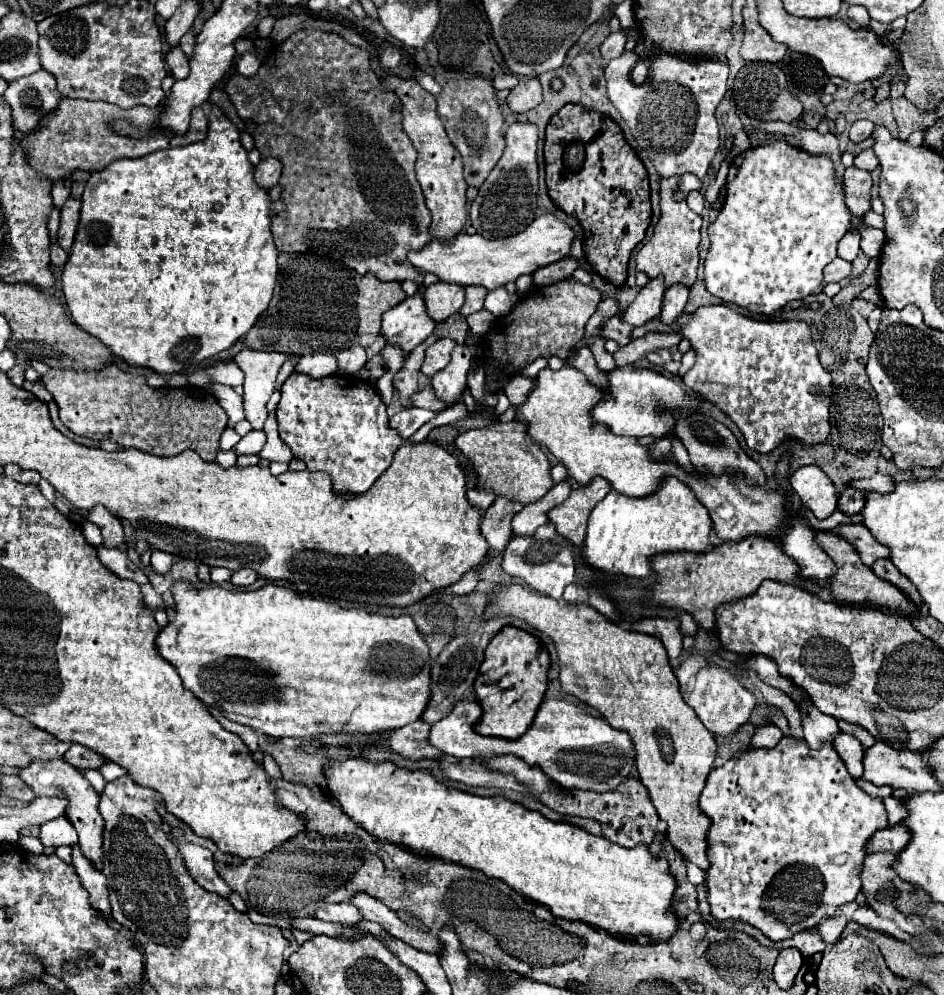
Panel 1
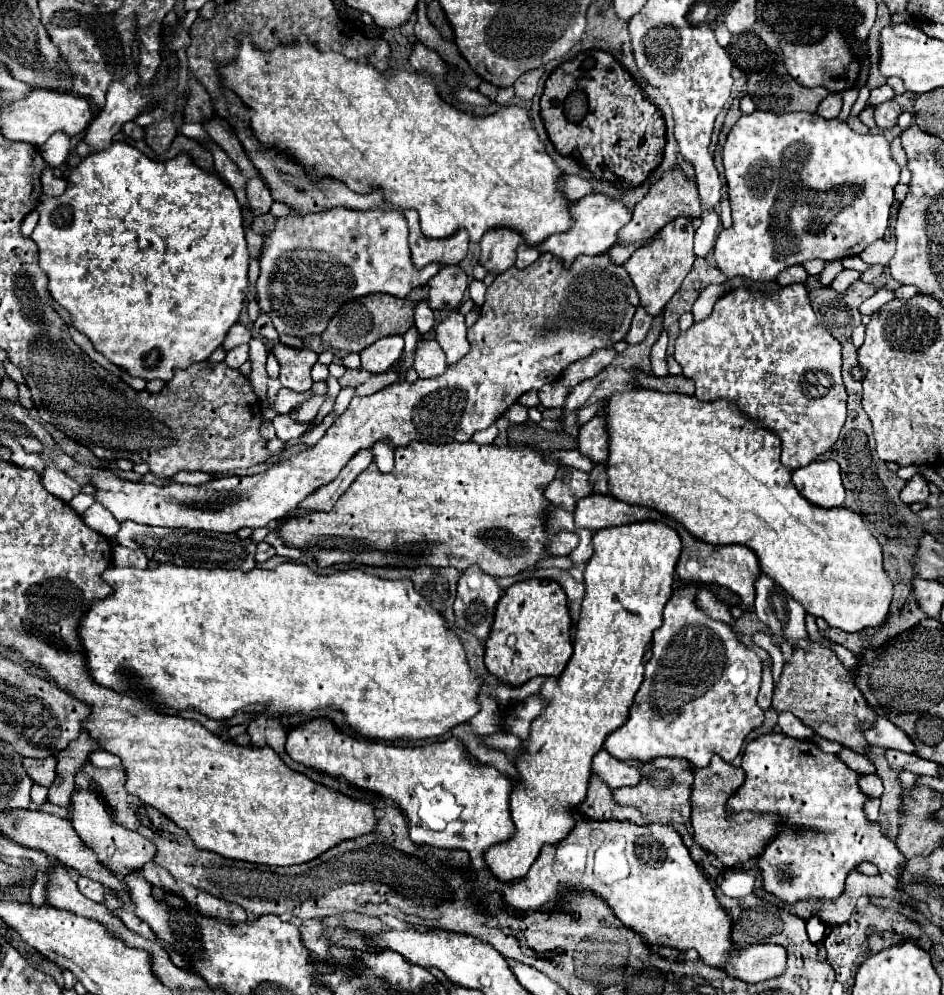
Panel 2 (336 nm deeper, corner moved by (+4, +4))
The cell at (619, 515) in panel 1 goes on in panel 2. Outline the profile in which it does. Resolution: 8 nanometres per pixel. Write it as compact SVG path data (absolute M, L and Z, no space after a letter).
M638 521L630 525L618 525L610 529L594 531L592 535L594 555L584 569L586 595L582 601L580 619L576 625L574 653L566 669L558 677L546 677L540 695L548 701L544 713L532 721L530 739L524 741L524 755L518 759L516 769L520 771L520 781L516 783L510 803L516 833L510 841L490 847L484 855L490 871L500 881L514 881L526 877L530 865L538 857L546 843L562 841L576 823L576 805L586 797L586 787L590 781L592 757L602 749L608 733L618 729L632 705L634 693L638 691L644 675L642 657L652 633L662 625L662 611L666 601L672 597L672 583L678 557L682 553L682 541L676 529L662 521Z

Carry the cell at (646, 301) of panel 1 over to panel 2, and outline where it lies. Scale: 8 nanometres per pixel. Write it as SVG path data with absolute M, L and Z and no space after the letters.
M542 253L542 255L538 257L538 261L534 261L534 263L532 263L530 267L526 267L526 269L516 269L516 267L506 269L506 271L500 273L500 275L494 279L494 283L488 287L484 307L480 307L480 319L478 319L478 321L470 327L470 331L468 331L468 339L470 339L470 347L472 347L472 349L470 349L470 353L468 353L464 359L460 359L456 365L450 365L450 367L444 371L444 375L440 375L440 377L434 377L434 379L418 379L416 383L398 381L398 383L394 383L394 385L390 385L390 387L384 387L382 391L378 391L378 393L374 393L374 395L370 395L370 397L354 397L354 399L350 401L348 409L344 411L344 415L336 419L336 423L324 433L324 437L322 437L314 447L310 447L310 449L306 449L306 451L302 451L302 453L298 453L298 455L292 455L290 459L286 459L286 461L274 465L272 469L268 469L268 471L264 471L264 473L258 473L258 475L252 475L252 477L238 477L238 475L214 477L214 479L210 479L208 483L202 483L202 485L196 485L196 487L192 487L192 485L180 485L180 483L174 483L174 481L170 481L170 483L166 483L166 485L132 483L132 481L126 481L126 479L116 477L116 475L110 473L110 471L96 471L96 473L92 475L92 481L94 481L94 487L96 487L96 499L98 499L118 521L130 519L130 521L136 521L136 523L156 525L156 527L170 527L170 529L184 527L184 529L194 529L194 531L206 529L206 531L220 531L220 533L234 533L234 531L238 531L238 529L242 529L242 527L252 527L252 529L256 529L256 527L266 527L268 523L272 523L272 521L284 517L286 513L290 513L292 509L296 509L298 503L300 503L302 499L306 499L312 491L316 491L318 487L322 487L322 485L330 483L332 479L336 479L338 473L340 473L340 469L348 463L348 459L350 459L354 453L358 453L360 449L366 449L366 447L374 445L374 443L380 441L380 439L388 439L388 441L392 443L392 447L408 445L410 441L426 441L426 443L438 443L438 445L442 445L442 443L454 443L454 441L460 441L460 443L470 441L472 435L474 435L476 431L488 429L512 403L516 403L516 399L518 399L522 393L526 393L526 391L530 391L530 389L538 391L542 385L554 383L554 381L560 377L560 373L562 373L570 363L574 363L574 361L578 361L578 359L582 359L582 357L588 357L594 349L608 349L608 347L614 347L618 341L622 341L622 339L626 337L628 329L630 329L634 311L636 311L638 305L640 305L640 297L638 297L638 291L634 289L634 283L630 281L630 275L626 273L626 269L624 269L622 265L614 265L606 255L596 255L596 257L582 255L582 257L578 257L578 259L572 263L572 267L566 269L558 257L554 257L554 255L550 255L550 253Z

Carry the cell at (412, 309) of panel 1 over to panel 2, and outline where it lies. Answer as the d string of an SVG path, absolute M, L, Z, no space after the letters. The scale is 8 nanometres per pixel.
M390 335L384 339L378 339L374 345L366 347L362 357L362 367L370 373L386 373L390 367L394 367L400 357L404 355L404 339L402 335Z

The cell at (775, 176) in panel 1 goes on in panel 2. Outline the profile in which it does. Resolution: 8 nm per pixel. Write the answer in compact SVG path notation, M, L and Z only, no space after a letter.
M754 111L752 115L740 117L738 123L732 127L726 145L724 145L724 169L726 169L726 181L728 181L728 195L732 205L732 225L728 229L722 229L714 243L714 261L726 279L742 277L750 279L754 283L774 283L776 277L798 263L810 261L810 259L822 259L822 261L836 261L844 257L854 257L862 253L870 243L884 237L884 231L888 227L890 219L890 207L894 201L894 187L898 185L900 167L890 157L890 141L886 141L882 135L858 135L854 133L844 121L838 119L822 119L816 113L768 113L768 111Z

